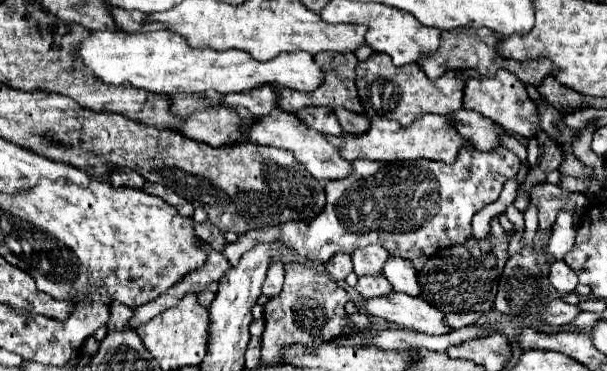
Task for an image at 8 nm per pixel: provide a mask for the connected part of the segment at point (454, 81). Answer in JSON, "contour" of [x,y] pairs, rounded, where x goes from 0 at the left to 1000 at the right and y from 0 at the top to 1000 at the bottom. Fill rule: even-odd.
{"contour":[[[614,140],[605,167],[588,178],[588,237],[595,280],[601,286],[601,313],[634,313],[674,340],[697,307],[746,307],[763,291],[763,237],[769,221],[766,189],[740,189],[723,216],[707,216],[687,173],[651,178],[638,146]]]}

